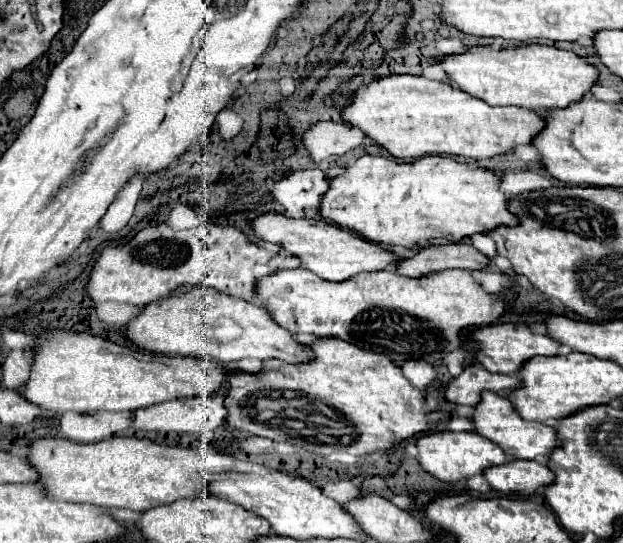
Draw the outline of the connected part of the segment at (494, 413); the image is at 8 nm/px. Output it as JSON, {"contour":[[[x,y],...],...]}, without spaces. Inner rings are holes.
{"contour":[[[484,390],[480,402],[474,406],[474,414],[472,414],[472,424],[474,424],[474,432],[494,440],[494,444],[498,444],[506,456],[514,456],[520,460],[546,460],[548,454],[558,446],[556,442],[556,434],[554,428],[542,422],[528,422],[522,420],[516,410],[512,408],[512,404],[508,402],[508,398],[498,396],[494,392]]]}

